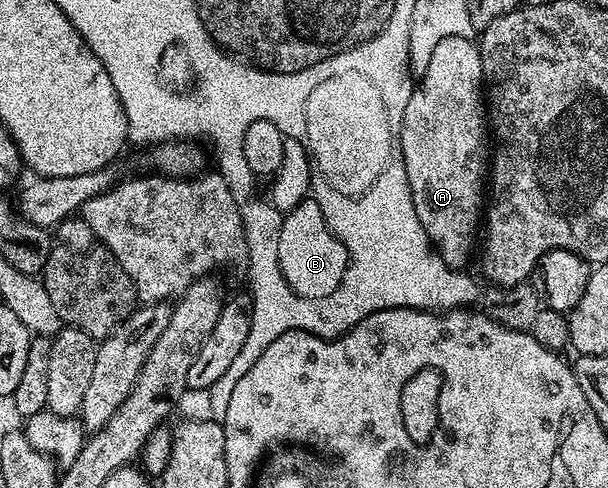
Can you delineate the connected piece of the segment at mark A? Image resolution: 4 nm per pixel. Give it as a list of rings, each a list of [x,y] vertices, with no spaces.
[[[449,36],[435,45],[431,53],[430,66],[424,75],[415,83],[410,104],[406,104],[406,116],[402,116],[402,160],[406,160],[406,180],[410,180],[410,192],[414,200],[414,212],[418,212],[418,220],[422,220],[422,228],[426,228],[426,236],[432,241],[436,251],[453,268],[467,267],[468,257],[472,254],[472,245],[477,245],[478,231],[482,226],[482,211],[486,206],[486,179],[490,174],[490,130],[486,125],[486,94],[482,89],[484,73],[480,59],[480,47],[471,37]]]

